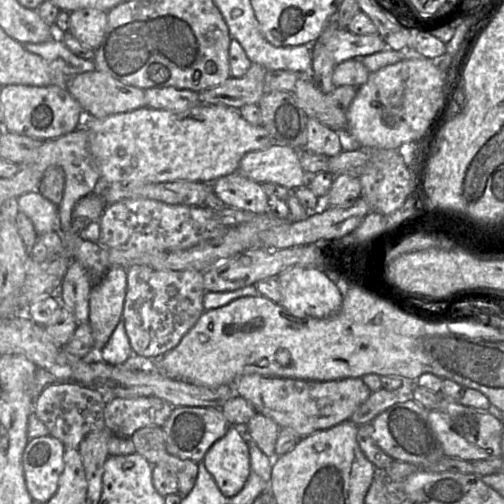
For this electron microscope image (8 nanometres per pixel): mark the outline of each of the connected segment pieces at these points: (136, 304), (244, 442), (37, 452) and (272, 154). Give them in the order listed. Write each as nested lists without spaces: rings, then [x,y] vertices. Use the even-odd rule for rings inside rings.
[[[133,265],[128,268],[123,320],[134,356],[149,360],[159,359],[174,349],[196,324],[205,311],[203,298],[206,290],[203,283],[203,273],[190,269],[154,270],[145,265]]]
[[[231,426],[207,451],[203,462],[224,496],[237,495],[251,472],[249,438],[244,429]]]
[[[52,435],[29,440],[22,463],[27,489],[34,501],[47,503],[57,491],[65,450],[65,445]]]
[[[280,144],[246,153],[240,161],[237,173],[260,184],[270,182],[292,190],[307,186],[308,181],[308,175],[299,162],[298,150]]]

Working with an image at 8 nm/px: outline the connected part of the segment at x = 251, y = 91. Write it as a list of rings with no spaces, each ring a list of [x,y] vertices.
[[[252,62],[244,76],[230,77],[216,87],[200,91],[200,103],[222,104],[234,109],[247,104],[258,104],[264,96],[267,71],[264,66]]]

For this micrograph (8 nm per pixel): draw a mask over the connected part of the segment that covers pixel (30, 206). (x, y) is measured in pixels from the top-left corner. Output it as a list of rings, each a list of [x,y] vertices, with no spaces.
[[[37,190],[18,198],[19,211],[33,223],[37,235],[58,231],[58,206],[46,199]]]

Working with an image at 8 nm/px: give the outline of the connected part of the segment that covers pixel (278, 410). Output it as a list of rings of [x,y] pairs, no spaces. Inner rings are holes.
[[[248,374],[238,378],[234,381],[233,388],[236,395],[250,402],[257,413],[271,418],[280,428],[294,429],[302,438],[349,420],[372,393],[362,378],[309,381],[265,377],[259,374]]]

